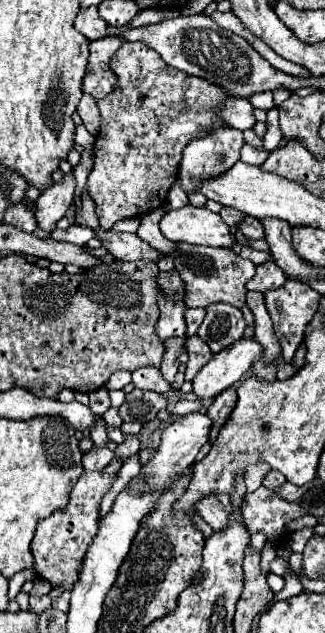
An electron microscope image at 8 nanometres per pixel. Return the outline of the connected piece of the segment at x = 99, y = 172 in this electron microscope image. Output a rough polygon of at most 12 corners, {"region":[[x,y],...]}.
{"region":[[124,42],[86,184],[104,230],[164,206],[224,88]]}

